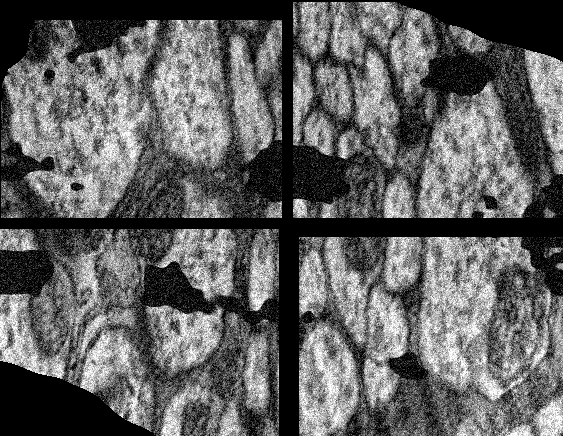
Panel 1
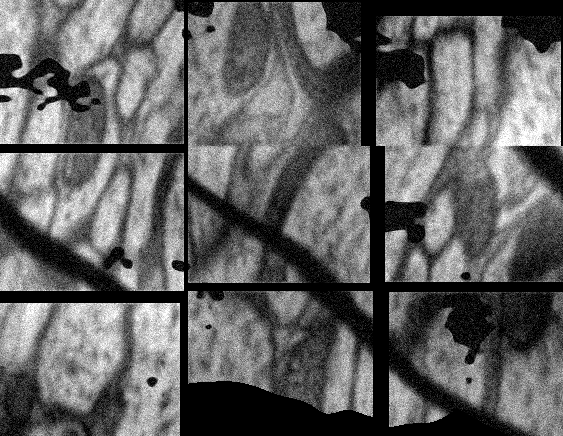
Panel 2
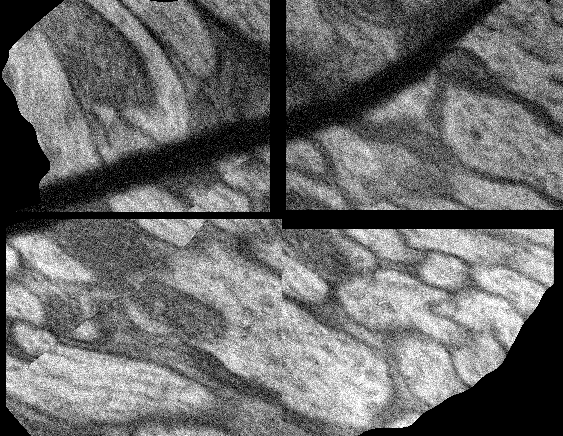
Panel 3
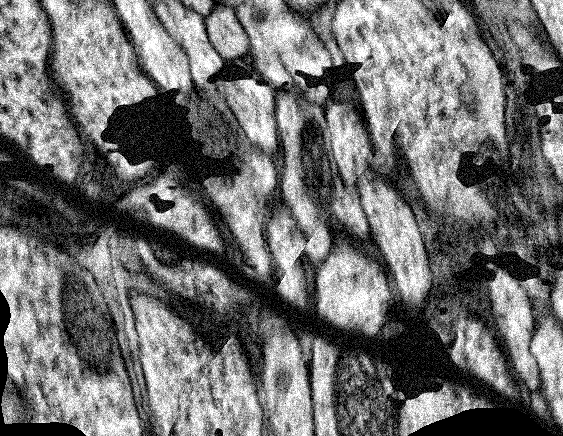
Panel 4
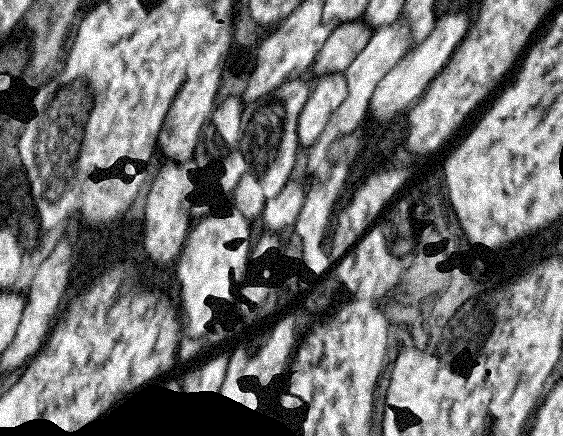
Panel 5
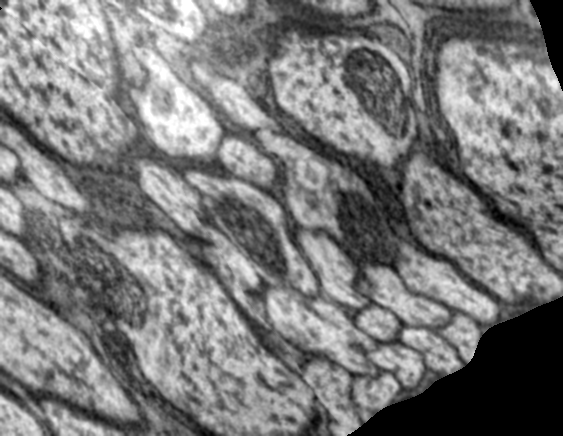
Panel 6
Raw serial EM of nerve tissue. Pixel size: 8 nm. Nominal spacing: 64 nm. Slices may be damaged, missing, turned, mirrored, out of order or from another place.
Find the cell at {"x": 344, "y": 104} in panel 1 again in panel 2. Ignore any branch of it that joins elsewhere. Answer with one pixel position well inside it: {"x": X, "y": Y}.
{"x": 156, "y": 3}

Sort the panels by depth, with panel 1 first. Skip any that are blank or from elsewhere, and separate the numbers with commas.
1, 5, 2, 3, 6, 4

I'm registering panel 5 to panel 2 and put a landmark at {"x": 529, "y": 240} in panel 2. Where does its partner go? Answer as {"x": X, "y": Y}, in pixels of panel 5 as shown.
{"x": 81, "y": 241}

